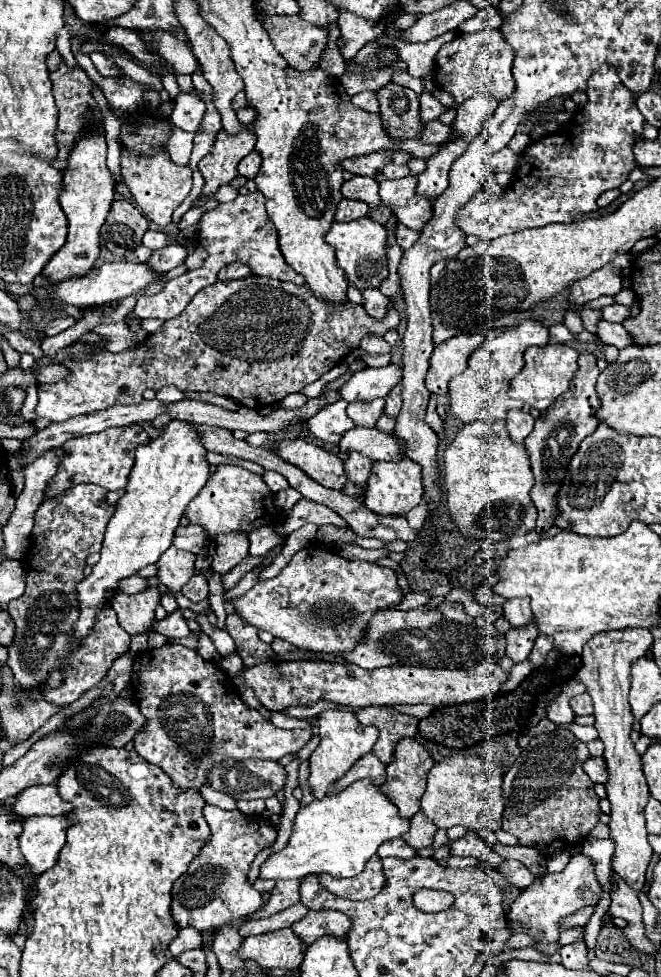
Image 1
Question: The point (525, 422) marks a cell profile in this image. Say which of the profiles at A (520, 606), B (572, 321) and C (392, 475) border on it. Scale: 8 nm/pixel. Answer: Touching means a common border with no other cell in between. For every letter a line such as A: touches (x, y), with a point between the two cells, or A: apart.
A: apart
B: apart
C: apart

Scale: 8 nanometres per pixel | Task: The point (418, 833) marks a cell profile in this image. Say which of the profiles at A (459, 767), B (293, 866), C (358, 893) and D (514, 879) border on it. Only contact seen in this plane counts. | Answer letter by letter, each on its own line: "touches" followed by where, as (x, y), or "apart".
A: touches (429, 819)
B: touches (408, 828)
C: apart
D: apart

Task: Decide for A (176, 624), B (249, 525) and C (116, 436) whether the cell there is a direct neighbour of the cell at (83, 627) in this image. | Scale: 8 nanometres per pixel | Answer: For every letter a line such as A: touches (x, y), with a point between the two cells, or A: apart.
A: apart
B: touches (196, 495)
C: touches (133, 462)

